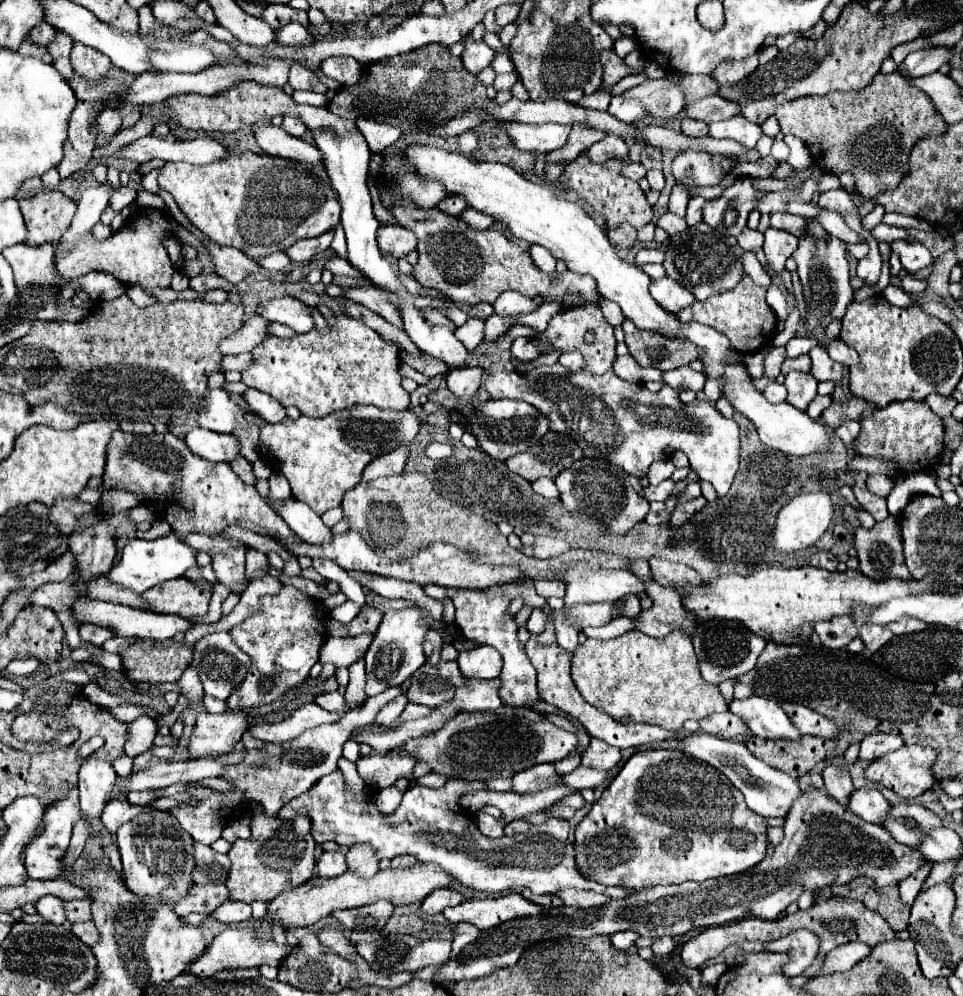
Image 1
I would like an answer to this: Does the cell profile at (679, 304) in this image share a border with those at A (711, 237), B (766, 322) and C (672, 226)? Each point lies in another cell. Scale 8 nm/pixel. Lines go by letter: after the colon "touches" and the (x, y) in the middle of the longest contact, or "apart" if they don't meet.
A: touches (683, 286)
B: touches (686, 307)
C: apart

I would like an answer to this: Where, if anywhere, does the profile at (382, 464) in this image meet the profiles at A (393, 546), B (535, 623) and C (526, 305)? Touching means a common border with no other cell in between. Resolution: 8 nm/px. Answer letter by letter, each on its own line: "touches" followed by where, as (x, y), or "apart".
A: touches (382, 476)
B: apart
C: apart

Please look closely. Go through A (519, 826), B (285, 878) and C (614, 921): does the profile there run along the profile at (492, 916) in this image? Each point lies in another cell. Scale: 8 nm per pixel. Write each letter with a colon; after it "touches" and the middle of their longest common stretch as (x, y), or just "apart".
A: apart
B: apart
C: touches (514, 919)

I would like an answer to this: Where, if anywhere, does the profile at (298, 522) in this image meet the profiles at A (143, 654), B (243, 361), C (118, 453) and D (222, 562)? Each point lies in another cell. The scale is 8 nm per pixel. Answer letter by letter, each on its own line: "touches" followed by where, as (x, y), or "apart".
A: apart
B: apart
C: touches (289, 527)
D: apart

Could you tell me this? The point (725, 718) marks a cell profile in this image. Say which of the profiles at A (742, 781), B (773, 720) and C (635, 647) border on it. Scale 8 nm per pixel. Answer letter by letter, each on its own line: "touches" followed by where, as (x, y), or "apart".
A: touches (713, 734)
B: touches (739, 717)
C: touches (713, 713)

